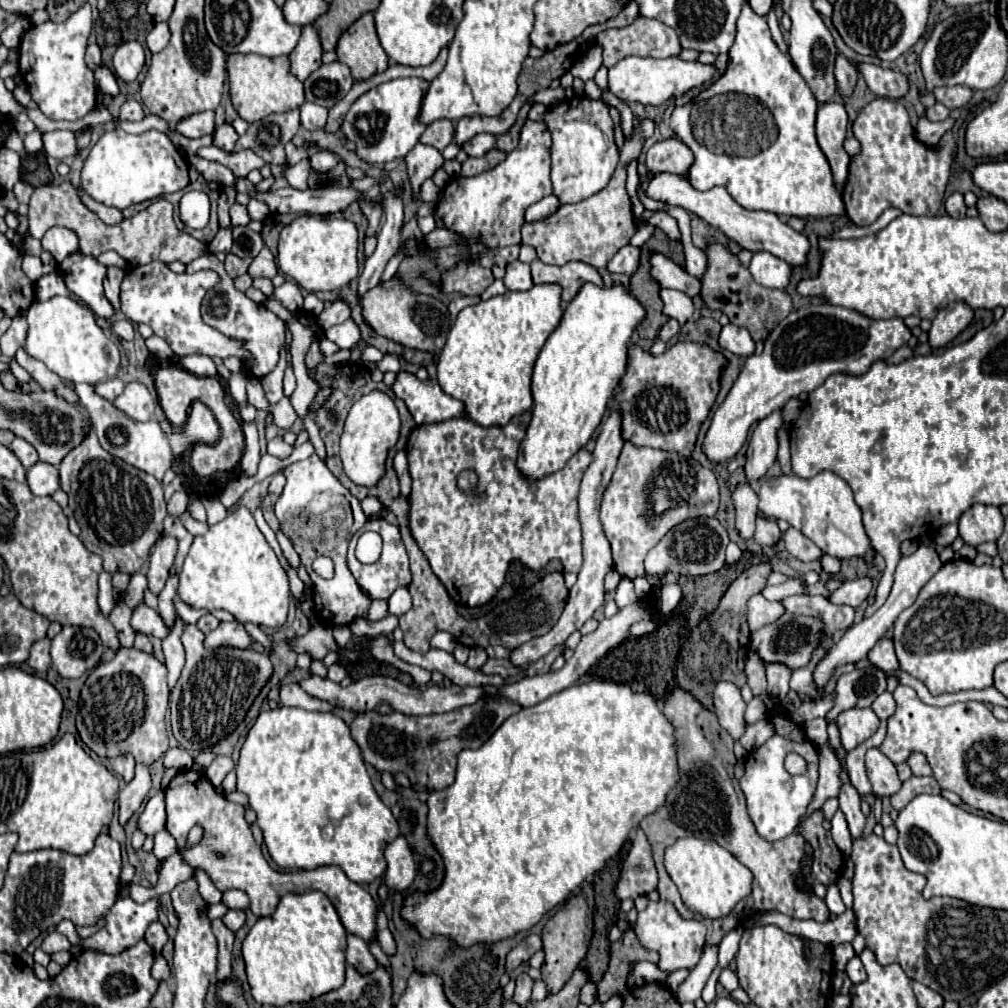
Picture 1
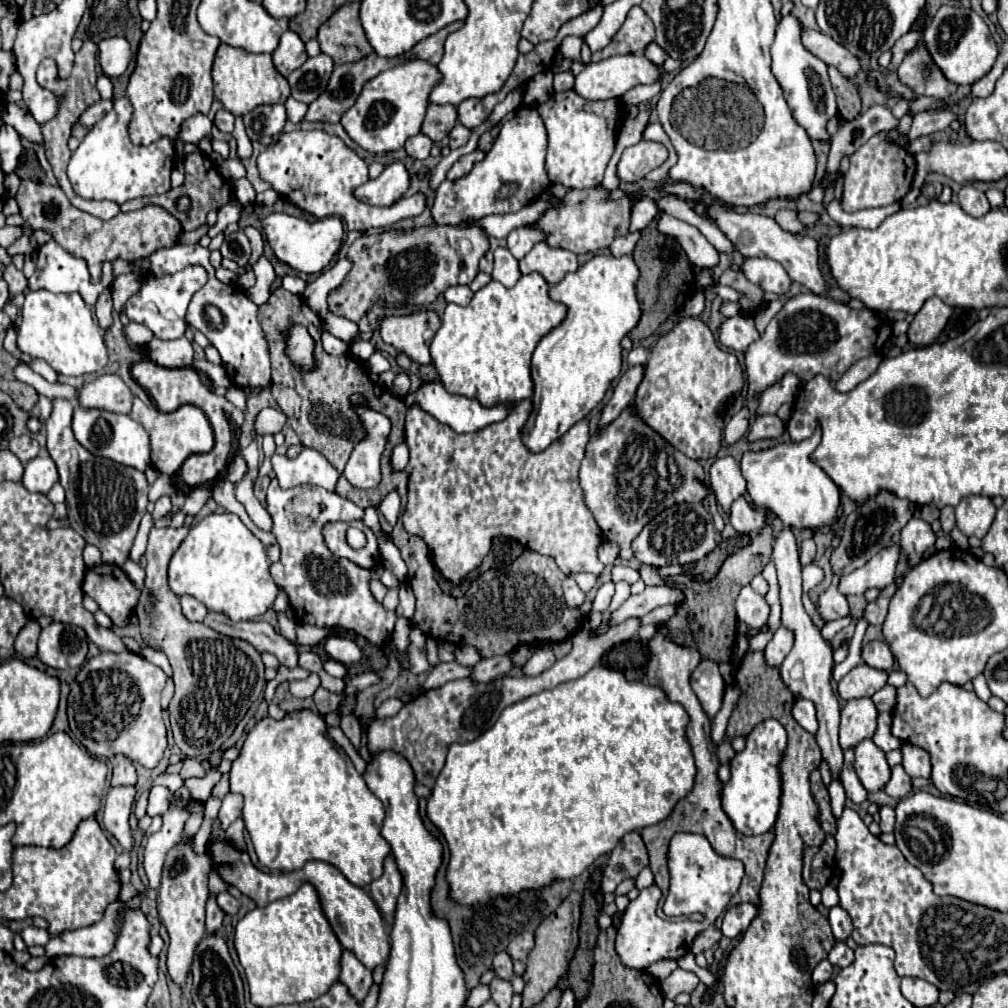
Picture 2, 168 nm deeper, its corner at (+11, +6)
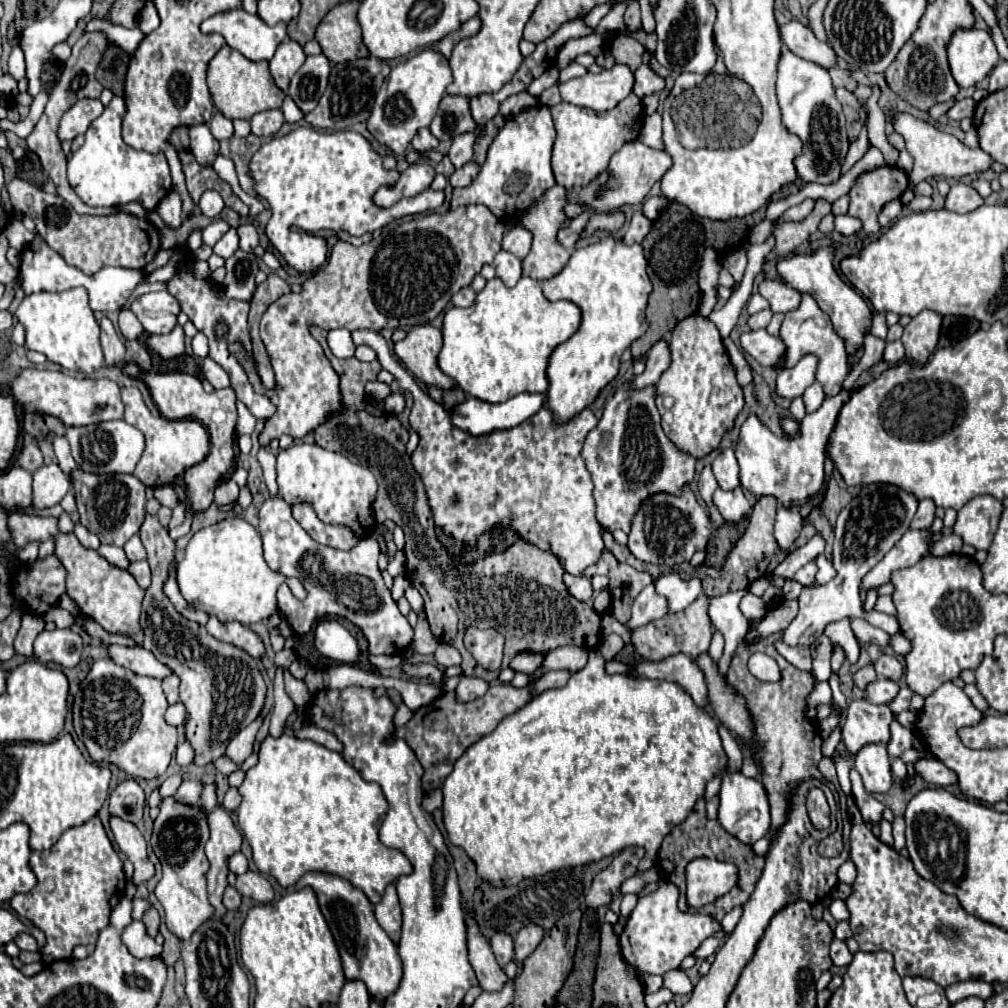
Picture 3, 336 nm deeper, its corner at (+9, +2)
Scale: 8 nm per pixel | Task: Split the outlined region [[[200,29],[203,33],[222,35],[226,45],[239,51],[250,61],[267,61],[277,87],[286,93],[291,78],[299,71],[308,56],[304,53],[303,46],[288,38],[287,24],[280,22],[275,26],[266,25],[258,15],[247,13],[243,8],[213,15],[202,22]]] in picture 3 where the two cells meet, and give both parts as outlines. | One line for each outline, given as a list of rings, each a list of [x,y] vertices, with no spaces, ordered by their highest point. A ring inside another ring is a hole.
[[[243,8],[213,15],[202,22],[200,29],[203,30],[203,33],[222,35],[226,45],[239,51],[250,61],[265,60],[269,62],[275,55],[278,45],[288,38],[287,24],[280,22],[275,26],[266,25],[258,15],[247,13]]]
[[[285,38],[278,45],[275,55],[268,63],[269,71],[279,89],[288,92],[291,78],[299,71],[307,56],[303,46],[290,38]]]

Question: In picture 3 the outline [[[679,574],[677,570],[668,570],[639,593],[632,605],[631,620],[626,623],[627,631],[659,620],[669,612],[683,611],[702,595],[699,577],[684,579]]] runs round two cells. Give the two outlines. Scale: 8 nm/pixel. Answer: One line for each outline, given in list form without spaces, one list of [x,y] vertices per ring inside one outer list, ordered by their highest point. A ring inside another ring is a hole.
[[[668,570],[666,574],[654,580],[657,593],[665,596],[669,612],[673,613],[689,607],[704,592],[702,580],[699,577],[684,579],[679,574],[677,570]]]
[[[654,584],[645,587],[632,605],[631,620],[626,623],[626,630],[647,625],[669,613],[668,601],[665,596],[657,593]]]

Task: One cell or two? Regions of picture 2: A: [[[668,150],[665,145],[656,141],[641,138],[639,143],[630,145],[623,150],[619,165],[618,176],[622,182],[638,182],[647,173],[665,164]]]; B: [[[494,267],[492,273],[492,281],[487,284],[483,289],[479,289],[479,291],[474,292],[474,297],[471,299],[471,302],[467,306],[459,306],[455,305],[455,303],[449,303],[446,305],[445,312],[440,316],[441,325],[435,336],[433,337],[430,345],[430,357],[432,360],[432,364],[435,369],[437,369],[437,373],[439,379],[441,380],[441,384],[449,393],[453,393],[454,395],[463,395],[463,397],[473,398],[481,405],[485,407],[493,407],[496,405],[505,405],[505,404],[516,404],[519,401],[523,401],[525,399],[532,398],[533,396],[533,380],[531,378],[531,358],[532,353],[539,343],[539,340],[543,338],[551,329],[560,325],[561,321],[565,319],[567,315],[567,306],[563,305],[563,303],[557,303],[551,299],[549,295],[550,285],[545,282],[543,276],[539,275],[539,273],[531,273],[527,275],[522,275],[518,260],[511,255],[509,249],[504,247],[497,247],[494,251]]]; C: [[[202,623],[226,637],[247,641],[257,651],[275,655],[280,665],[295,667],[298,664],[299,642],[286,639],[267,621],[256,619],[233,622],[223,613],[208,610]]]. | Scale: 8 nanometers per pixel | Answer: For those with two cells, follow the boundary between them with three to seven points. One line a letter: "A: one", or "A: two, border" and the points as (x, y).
A: one
B: two, border (522, 275), (514, 285), (509, 287), (498, 280), (492, 280)
C: one

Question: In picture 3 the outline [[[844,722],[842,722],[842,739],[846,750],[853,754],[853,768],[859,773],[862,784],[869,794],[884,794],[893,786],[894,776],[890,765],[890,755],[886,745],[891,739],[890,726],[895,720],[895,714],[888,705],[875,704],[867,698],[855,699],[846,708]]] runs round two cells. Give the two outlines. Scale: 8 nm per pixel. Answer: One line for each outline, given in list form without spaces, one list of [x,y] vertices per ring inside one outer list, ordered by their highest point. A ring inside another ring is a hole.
[[[860,698],[851,701],[846,712],[842,722],[842,739],[851,754],[856,755],[862,747],[872,743],[888,745],[891,722],[896,718],[888,705]]]
[[[879,743],[865,745],[854,756],[853,768],[859,773],[865,790],[874,795],[887,793],[895,777],[886,746]]]

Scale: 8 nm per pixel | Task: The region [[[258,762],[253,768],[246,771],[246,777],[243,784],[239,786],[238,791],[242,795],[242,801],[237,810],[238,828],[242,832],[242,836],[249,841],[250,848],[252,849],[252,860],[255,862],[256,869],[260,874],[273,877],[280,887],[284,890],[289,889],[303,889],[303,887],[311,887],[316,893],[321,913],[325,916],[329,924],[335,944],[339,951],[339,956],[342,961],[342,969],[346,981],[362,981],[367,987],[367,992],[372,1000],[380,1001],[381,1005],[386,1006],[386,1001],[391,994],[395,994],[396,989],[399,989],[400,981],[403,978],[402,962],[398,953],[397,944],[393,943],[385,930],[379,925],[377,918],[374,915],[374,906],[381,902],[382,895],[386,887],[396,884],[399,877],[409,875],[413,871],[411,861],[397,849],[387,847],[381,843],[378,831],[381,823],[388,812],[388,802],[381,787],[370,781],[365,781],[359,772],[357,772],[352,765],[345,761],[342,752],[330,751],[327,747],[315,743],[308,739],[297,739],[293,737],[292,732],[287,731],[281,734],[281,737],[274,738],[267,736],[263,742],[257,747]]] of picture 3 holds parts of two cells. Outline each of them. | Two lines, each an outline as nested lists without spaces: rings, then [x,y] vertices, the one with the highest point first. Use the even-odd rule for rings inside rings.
[[[290,731],[283,732],[279,738],[267,736],[267,738],[258,745],[256,750],[259,753],[258,762],[253,768],[246,771],[245,780],[238,788],[239,793],[242,795],[242,801],[237,810],[237,818],[238,828],[240,832],[242,832],[242,836],[244,836],[245,839],[249,841],[249,845],[251,845],[252,860],[255,862],[256,869],[260,874],[267,875],[267,877],[272,876],[276,882],[279,883],[283,891],[295,889],[297,881],[309,872],[339,876],[349,881],[356,889],[363,891],[373,906],[381,902],[382,895],[387,886],[396,884],[399,877],[411,874],[413,871],[411,861],[409,861],[401,851],[383,845],[379,839],[378,831],[385,818],[385,814],[388,812],[388,802],[381,787],[374,782],[365,781],[365,779],[359,775],[359,772],[345,761],[342,752],[330,751],[327,747],[315,743],[315,741],[297,739],[293,737]]]
[[[309,872],[297,881],[295,889],[311,887],[316,893],[321,913],[329,924],[342,961],[346,981],[362,981],[372,1000],[386,1006],[391,994],[399,989],[403,978],[402,962],[397,944],[393,943],[374,915],[374,906],[363,891],[353,887],[342,877]]]

